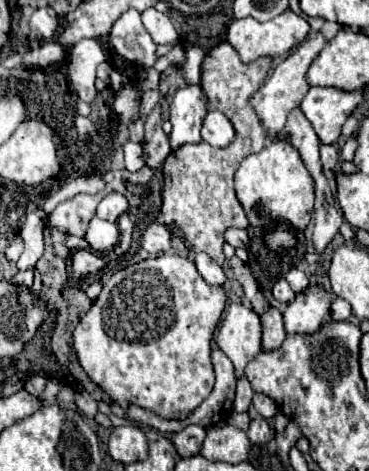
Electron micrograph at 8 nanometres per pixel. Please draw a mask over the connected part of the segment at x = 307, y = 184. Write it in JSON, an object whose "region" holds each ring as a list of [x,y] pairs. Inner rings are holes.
{"region":[[[285,141],[269,143],[261,153],[249,155],[241,161],[235,173],[235,191],[249,217],[251,227],[269,229],[277,221],[285,221],[295,231],[303,231],[313,217],[315,181],[307,173],[299,151]]]}

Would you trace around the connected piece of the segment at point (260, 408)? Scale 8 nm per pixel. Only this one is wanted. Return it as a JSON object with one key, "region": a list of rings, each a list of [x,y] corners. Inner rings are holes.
{"region":[[[257,393],[257,395],[253,397],[253,407],[255,407],[255,411],[257,411],[261,417],[265,417],[265,419],[271,419],[271,417],[277,413],[275,403],[273,403],[267,395],[263,395],[263,393]]]}

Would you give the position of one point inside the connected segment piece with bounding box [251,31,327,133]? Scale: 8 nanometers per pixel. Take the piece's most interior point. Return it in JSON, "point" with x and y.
{"point":[283,91]}

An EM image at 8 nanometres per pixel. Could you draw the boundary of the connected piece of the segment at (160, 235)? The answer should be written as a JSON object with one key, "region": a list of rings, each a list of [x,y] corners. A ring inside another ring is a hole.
{"region":[[[159,223],[149,225],[149,227],[143,231],[141,247],[147,249],[151,257],[171,251],[171,233],[169,233],[169,229],[167,229],[165,225],[159,225]]]}

